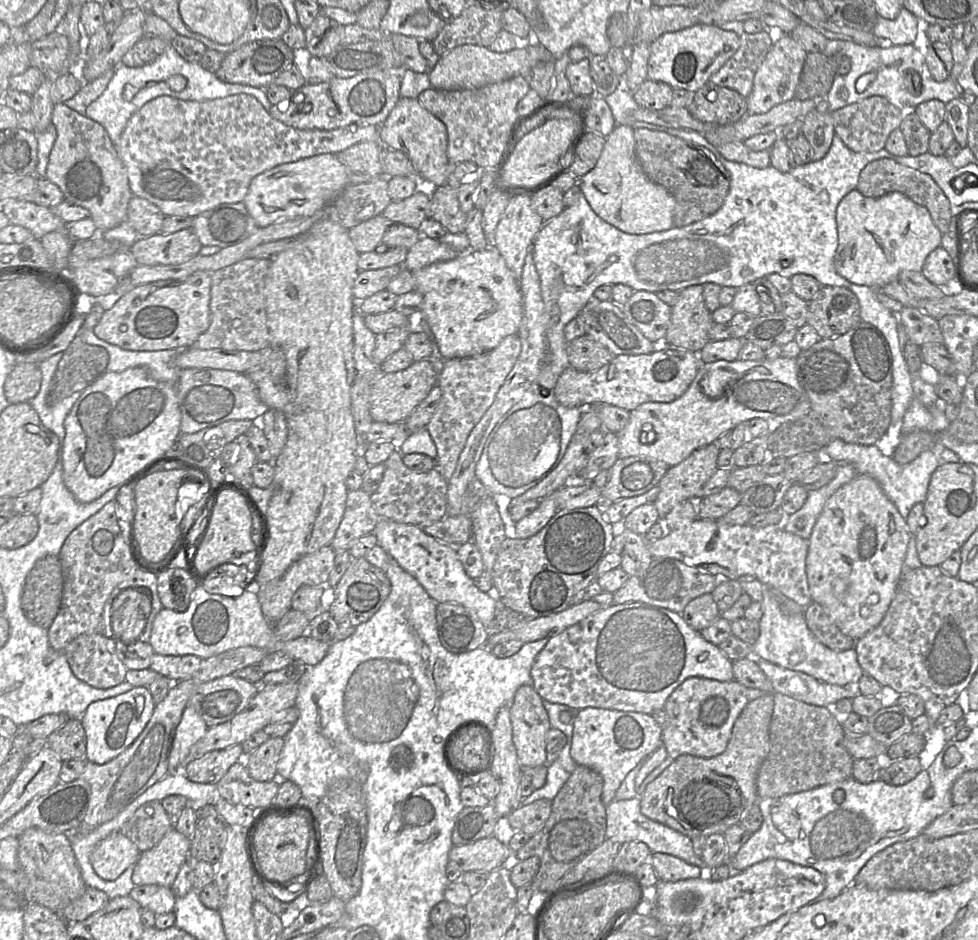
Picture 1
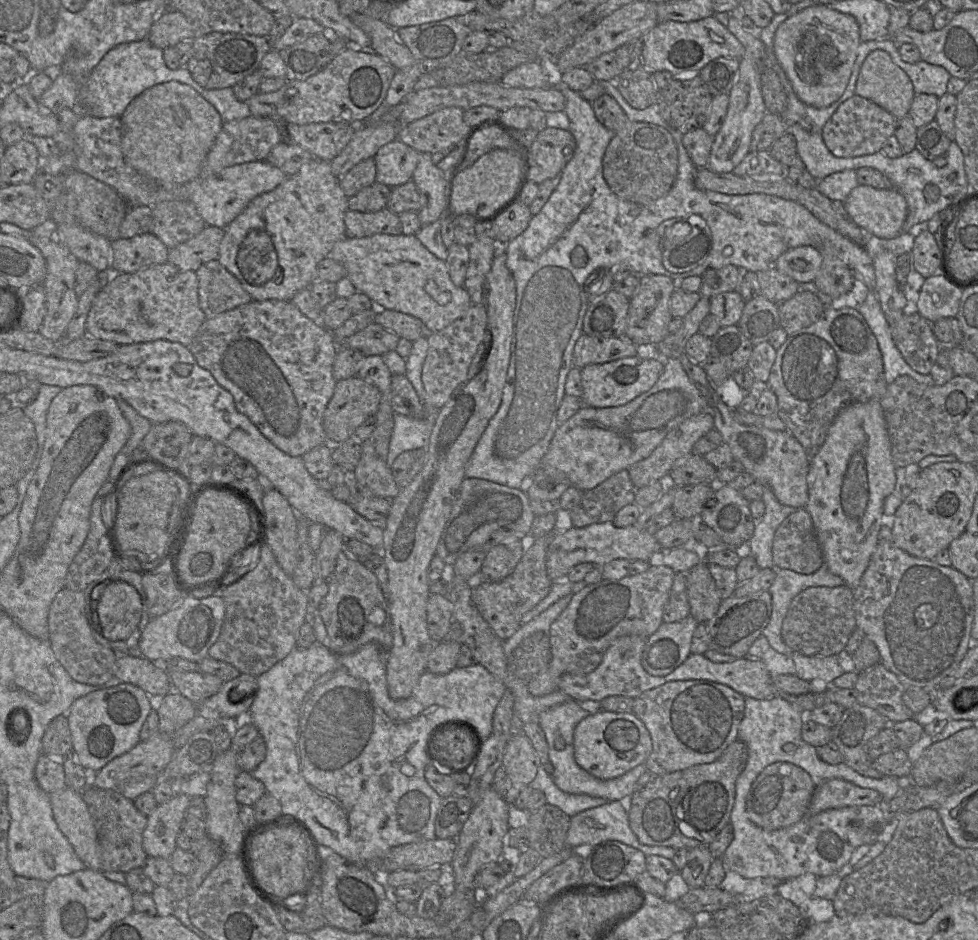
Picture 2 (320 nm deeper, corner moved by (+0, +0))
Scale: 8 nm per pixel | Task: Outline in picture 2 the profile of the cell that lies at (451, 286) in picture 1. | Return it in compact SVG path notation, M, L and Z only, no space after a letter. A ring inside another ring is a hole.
M375 234L363 238L346 237L333 246L327 258L341 263L357 292L366 294L379 309L412 315L420 319L429 332L444 329L462 317L472 305L467 290L463 286L456 286L451 280L446 262L433 255L415 235Z

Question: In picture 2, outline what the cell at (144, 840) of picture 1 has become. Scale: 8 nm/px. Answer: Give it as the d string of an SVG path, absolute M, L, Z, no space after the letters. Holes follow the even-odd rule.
M88 785L81 793L96 828L101 871L127 873L142 868L148 857L143 848L147 816L135 807L133 800L126 798L118 789L101 789Z

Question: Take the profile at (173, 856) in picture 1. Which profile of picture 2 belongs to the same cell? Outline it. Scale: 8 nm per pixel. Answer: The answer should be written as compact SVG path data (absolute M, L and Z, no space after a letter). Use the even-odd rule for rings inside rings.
M176 793L169 801L158 804L147 816L143 848L148 857L169 860L177 848L176 839L189 802L189 796Z

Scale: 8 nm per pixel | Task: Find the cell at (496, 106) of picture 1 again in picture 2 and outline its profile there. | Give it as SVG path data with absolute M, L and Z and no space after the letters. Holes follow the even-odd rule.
M459 107L440 109L401 128L397 139L419 153L443 151L462 142L468 132L463 113Z

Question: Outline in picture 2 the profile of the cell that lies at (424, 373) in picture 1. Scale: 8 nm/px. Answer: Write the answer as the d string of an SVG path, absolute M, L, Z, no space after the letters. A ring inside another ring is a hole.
M357 376L337 381L323 418L328 443L340 445L351 438L360 425L375 416L381 400L378 388Z

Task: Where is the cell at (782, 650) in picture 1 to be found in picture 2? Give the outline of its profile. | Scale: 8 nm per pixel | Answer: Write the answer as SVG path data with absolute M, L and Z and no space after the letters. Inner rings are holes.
M793 652L792 659L795 675L808 682L820 681L831 685L833 680L845 673L838 663L836 655L809 657Z

